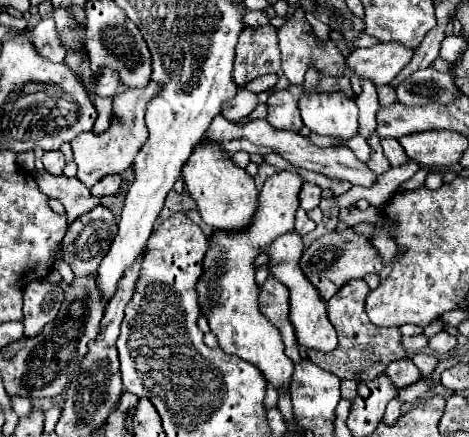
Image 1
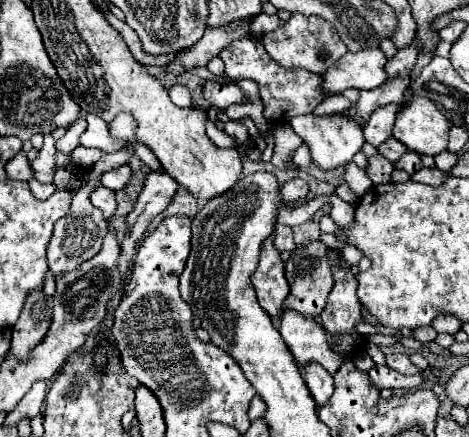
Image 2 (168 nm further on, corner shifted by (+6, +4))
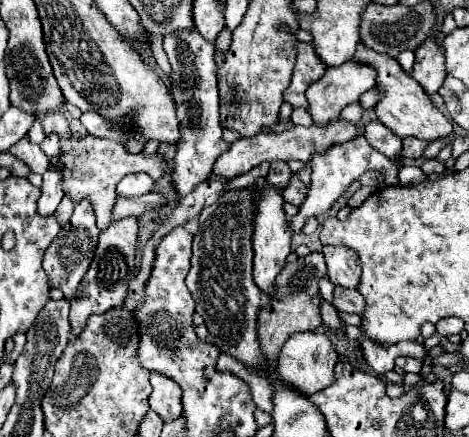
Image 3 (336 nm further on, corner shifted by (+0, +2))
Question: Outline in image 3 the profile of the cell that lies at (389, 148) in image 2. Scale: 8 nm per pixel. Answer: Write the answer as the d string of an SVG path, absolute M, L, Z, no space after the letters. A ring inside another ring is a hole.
M403 138L401 158L419 158L425 146L427 146L427 142L423 142L423 140L417 140L417 138Z

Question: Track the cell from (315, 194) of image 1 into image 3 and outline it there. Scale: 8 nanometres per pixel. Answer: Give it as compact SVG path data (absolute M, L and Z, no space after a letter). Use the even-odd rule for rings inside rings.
M293 176L291 182L289 182L289 186L283 190L285 202L291 202L295 206L301 206L303 200L305 200L305 196L307 196L307 186L297 176Z

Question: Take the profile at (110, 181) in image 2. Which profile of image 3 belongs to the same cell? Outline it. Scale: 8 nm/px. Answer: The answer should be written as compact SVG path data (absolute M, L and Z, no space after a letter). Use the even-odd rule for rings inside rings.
M129 174L117 184L119 196L143 196L153 188L153 180L149 174Z

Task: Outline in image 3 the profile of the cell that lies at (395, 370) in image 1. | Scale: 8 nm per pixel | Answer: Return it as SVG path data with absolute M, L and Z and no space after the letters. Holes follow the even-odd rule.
M397 358L395 360L395 366L397 366L399 372L415 372L415 374L421 374L423 362L421 360L415 360L415 358Z

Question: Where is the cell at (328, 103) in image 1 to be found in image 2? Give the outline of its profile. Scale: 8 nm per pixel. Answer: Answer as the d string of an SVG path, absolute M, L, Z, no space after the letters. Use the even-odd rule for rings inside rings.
M303 114L303 116L293 118L289 124L309 146L311 162L323 172L349 164L353 160L353 156L357 152L361 152L361 146L365 144L365 136L363 136L363 130L359 128L359 124L355 124L353 120L347 120L345 116L339 116L339 114L331 114L331 116Z

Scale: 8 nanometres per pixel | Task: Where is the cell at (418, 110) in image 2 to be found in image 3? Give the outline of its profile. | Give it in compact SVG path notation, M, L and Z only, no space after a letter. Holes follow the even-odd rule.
M357 44L355 60L365 62L365 64L369 64L369 66L373 66L377 70L377 88L381 90L383 98L375 106L375 114L399 138L415 136L419 140L433 142L433 140L441 140L441 138L445 138L445 136L449 136L453 132L451 122L433 106L431 98L425 94L423 88L417 86L413 76L403 72L403 68L399 66L399 62L395 58L391 58L387 54L375 54L373 50L367 50L363 44Z

